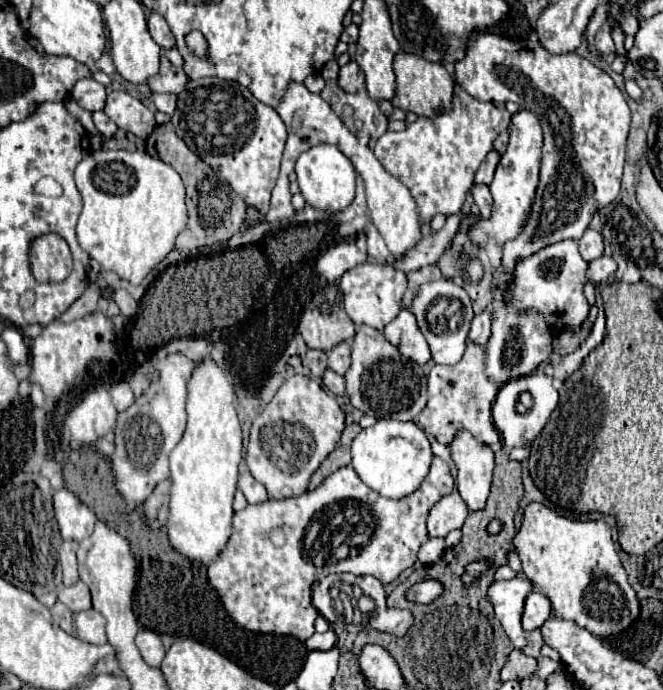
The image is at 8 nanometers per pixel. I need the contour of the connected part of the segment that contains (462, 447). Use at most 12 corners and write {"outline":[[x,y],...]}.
{"outline":[[468,431],[450,445],[458,491],[468,511],[490,493],[494,451]]}

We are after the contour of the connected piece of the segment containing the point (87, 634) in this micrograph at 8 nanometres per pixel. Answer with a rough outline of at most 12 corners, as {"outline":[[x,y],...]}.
{"outline":[[96,609],[74,615],[78,637],[86,643],[106,643],[104,615]]}

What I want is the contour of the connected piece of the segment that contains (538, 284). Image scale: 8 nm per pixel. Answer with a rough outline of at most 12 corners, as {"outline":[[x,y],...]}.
{"outline":[[572,239],[516,265],[508,297],[578,331],[588,263]]}

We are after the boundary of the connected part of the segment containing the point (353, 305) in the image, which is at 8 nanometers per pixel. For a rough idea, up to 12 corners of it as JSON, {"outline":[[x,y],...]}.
{"outline":[[362,263],[340,279],[356,325],[384,329],[402,309],[406,275]]}

